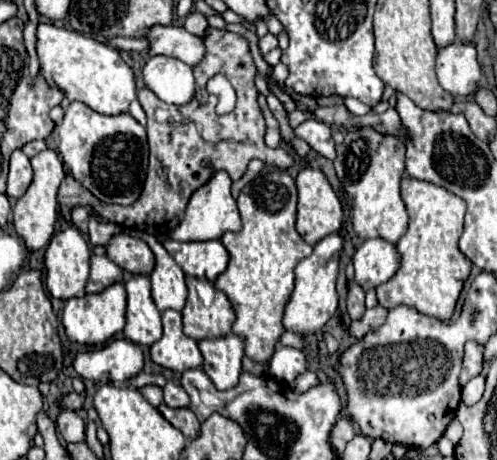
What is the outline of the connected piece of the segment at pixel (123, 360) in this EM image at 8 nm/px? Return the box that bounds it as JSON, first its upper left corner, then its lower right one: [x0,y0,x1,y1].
[73,340,143,384]

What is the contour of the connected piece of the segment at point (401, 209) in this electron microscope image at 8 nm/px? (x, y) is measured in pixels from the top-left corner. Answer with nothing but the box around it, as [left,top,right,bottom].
[335,126,407,242]

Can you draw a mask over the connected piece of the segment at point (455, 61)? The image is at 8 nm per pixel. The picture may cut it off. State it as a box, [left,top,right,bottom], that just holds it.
[437,42,481,96]

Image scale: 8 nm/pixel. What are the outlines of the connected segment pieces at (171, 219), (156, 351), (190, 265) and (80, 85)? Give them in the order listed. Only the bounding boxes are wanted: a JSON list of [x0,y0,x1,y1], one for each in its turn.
[[59,28,293,236],[149,310,203,372],[163,240,229,282],[37,22,135,114]]

